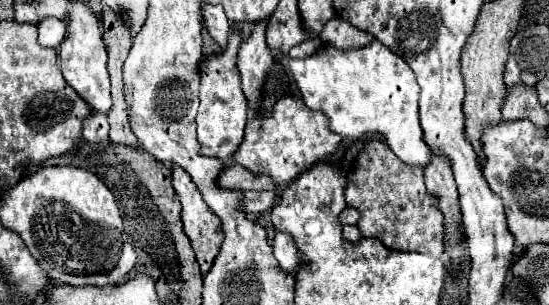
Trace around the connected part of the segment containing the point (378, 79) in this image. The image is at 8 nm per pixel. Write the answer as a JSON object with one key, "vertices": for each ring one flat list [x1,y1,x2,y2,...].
{"vertices":[[373,40,369,46,363,46,359,50,341,52,333,46,323,44,313,56,305,60,291,60,289,70,293,74,293,80,299,88,299,94,303,102,311,110,321,110,331,120,331,130,345,136,345,138,363,138,367,134,381,134,389,148,407,164,411,166,425,166,429,160,429,146,423,140,423,130,419,126,417,116,417,100,419,100,419,86,415,84,415,76,411,68,395,56,385,44,379,40]]}

